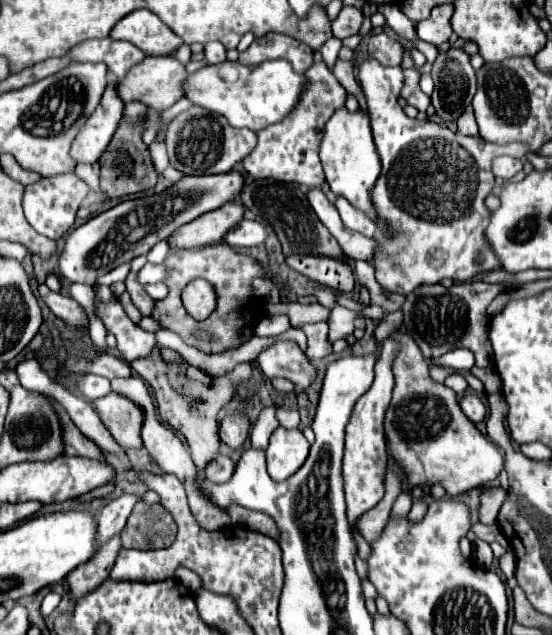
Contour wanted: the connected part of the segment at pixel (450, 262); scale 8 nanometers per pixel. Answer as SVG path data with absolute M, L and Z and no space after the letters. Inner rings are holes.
M367 57L359 63L357 79L365 91L369 103L369 119L373 129L373 139L377 145L377 153L381 157L381 175L373 187L373 201L377 203L377 211L381 211L383 219L393 223L393 231L397 231L397 239L377 239L397 263L375 263L375 279L391 293L413 291L417 283L439 283L443 279L453 281L469 281L477 275L491 271L497 267L497 259L493 259L491 251L485 251L485 223L489 221L489 211L485 207L485 197L491 193L495 177L491 173L491 159L497 155L509 155L521 159L529 153L525 143L507 143L495 145L485 143L481 137L463 137L453 129L441 127L431 121L409 119L401 105L397 105L399 89L403 87L403 69L401 67L385 67L377 59Z

